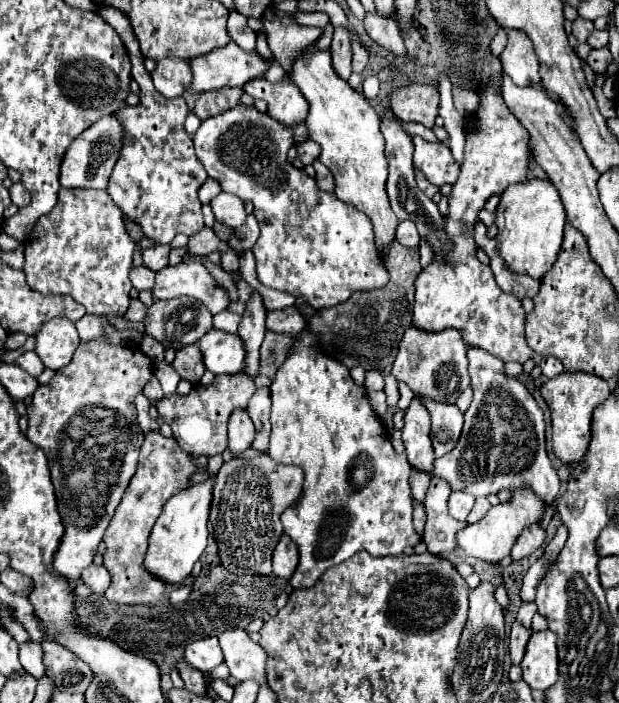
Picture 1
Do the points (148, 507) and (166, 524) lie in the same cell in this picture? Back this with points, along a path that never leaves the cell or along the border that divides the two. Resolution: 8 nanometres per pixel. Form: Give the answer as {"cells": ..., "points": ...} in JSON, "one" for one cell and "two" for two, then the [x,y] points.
{"cells":"two","points":[[157,578],[149,575],[143,565],[145,553],[148,549],[149,535],[155,521],[161,516],[165,503],[174,494],[189,488],[190,484]]}

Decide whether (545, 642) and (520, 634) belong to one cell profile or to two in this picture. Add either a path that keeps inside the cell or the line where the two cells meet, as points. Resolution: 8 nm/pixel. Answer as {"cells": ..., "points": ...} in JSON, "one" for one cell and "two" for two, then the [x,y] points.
{"cells":"two","points":[[521,663],[523,657],[525,656],[527,643],[529,642],[529,639],[531,638],[531,635],[534,632]]}

